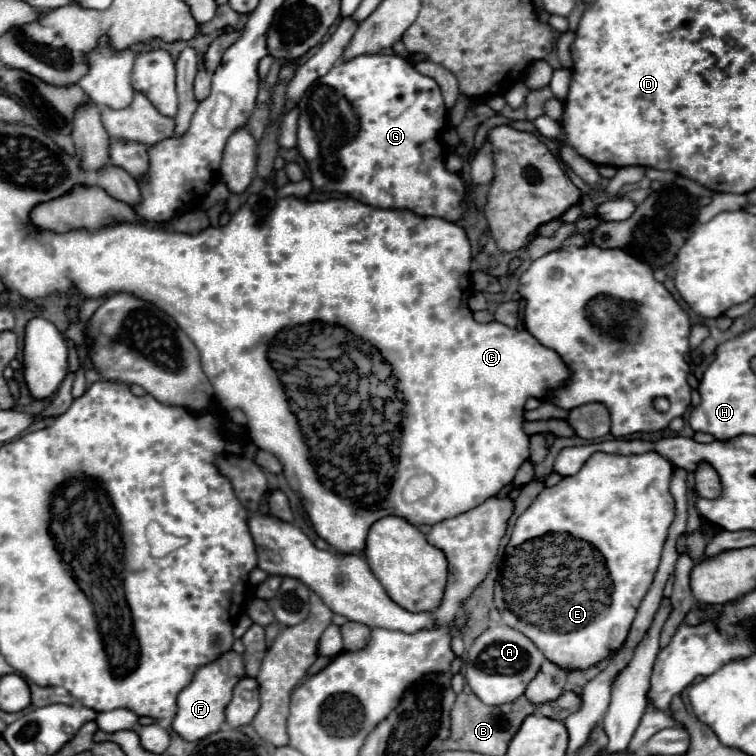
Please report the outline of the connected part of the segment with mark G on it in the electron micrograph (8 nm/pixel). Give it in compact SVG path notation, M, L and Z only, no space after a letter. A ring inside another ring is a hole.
M373 54L339 62L299 98L299 110L297 148L309 166L313 190L339 192L375 208L405 208L417 216L439 216L447 222L459 222L467 214L463 180L447 170L439 140L447 124L439 84L419 74L409 60L395 54Z

